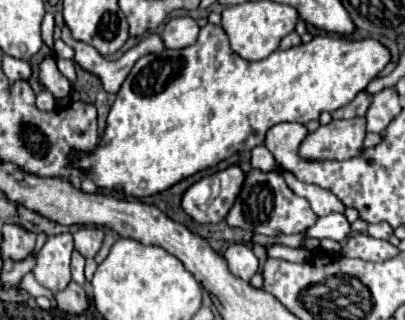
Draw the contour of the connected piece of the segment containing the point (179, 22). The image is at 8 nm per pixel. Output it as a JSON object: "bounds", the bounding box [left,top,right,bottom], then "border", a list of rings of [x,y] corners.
{"bounds":[161,16,199,50],"border":[[[181,16],[181,18],[171,18],[165,24],[165,30],[163,30],[161,38],[163,38],[165,48],[181,50],[181,48],[187,48],[187,46],[195,44],[197,34],[199,34],[197,22],[189,16]]]}

